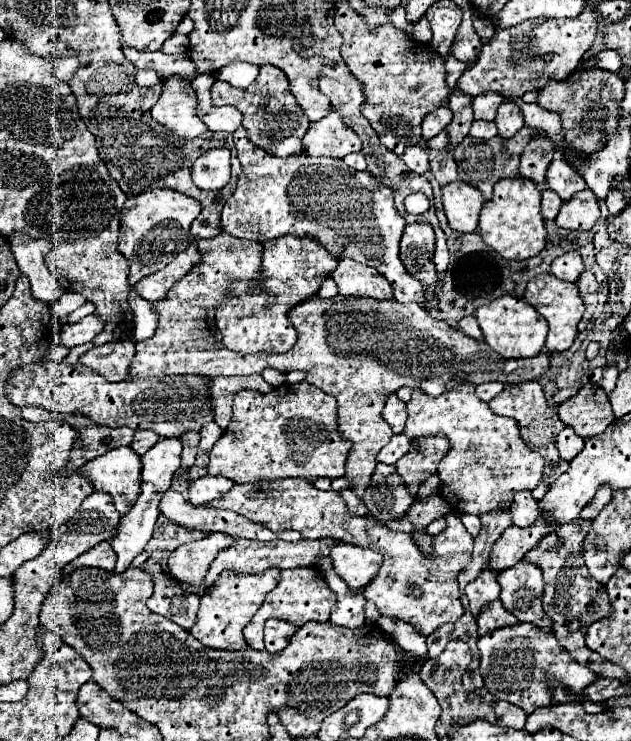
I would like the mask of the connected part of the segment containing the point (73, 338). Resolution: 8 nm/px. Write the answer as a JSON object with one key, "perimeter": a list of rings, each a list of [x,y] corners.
{"perimeter":[[[93,314],[93,316],[87,316],[83,318],[81,322],[77,324],[65,324],[63,326],[63,334],[61,334],[61,340],[65,346],[73,348],[77,344],[85,344],[85,342],[91,342],[95,338],[95,334],[99,334],[103,330],[103,322]]]}

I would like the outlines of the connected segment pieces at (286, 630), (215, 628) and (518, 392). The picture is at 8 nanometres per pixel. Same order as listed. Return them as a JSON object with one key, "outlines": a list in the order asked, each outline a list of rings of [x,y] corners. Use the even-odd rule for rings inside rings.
{"outlines":[[[[267,620],[267,624],[265,624],[265,650],[271,654],[283,650],[295,632],[297,632],[297,626],[287,624],[285,620]]],[[[267,570],[255,576],[221,576],[211,586],[211,592],[201,596],[197,622],[189,632],[207,648],[249,650],[249,644],[243,638],[243,628],[251,622],[251,618],[263,604],[265,594],[271,592],[279,582],[279,572],[281,570]]],[[[521,382],[521,384],[511,384],[507,386],[499,396],[495,396],[495,400],[489,402],[491,410],[499,416],[511,416],[519,422],[519,430],[521,430],[521,438],[527,446],[533,446],[541,452],[541,456],[545,458],[545,464],[551,466],[551,474],[549,478],[545,480],[547,484],[553,484],[555,478],[565,472],[565,462],[559,464],[559,452],[555,448],[555,436],[557,432],[563,428],[559,424],[559,416],[555,412],[555,408],[547,402],[545,394],[543,394],[543,388],[539,386],[539,382]],[[555,426],[555,428],[553,428]]]]}

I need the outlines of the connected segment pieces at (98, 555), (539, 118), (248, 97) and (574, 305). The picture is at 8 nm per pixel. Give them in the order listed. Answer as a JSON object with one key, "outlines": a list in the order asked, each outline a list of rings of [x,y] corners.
{"outlines":[[[[99,542],[97,546],[93,546],[91,550],[83,552],[75,562],[67,564],[67,568],[61,572],[59,578],[71,574],[75,568],[81,566],[97,566],[97,568],[105,568],[105,570],[115,570],[115,552],[111,548],[111,542]]],[[[531,90],[527,94],[523,94],[523,100],[511,100],[517,106],[521,106],[521,110],[525,112],[525,124],[535,128],[535,130],[543,130],[549,132],[549,138],[555,140],[559,146],[563,146],[563,134],[561,134],[561,118],[537,104],[525,104],[525,102],[535,102],[537,100],[537,92]]],[[[271,64],[261,66],[255,84],[251,84],[251,88],[245,90],[231,88],[231,84],[217,80],[211,88],[211,98],[215,106],[229,104],[239,108],[239,112],[243,114],[243,126],[247,130],[249,140],[255,146],[263,148],[265,152],[275,156],[291,156],[291,154],[305,152],[303,136],[309,130],[309,118],[305,116],[303,108],[297,104],[295,96],[291,96],[287,76],[279,68]]],[[[539,274],[533,280],[527,282],[525,290],[525,300],[539,310],[541,316],[549,322],[549,334],[547,334],[547,350],[549,352],[563,352],[571,348],[575,336],[577,336],[577,322],[581,320],[585,312],[585,302],[581,300],[579,288],[573,282],[563,282],[555,278],[553,274]]]]}

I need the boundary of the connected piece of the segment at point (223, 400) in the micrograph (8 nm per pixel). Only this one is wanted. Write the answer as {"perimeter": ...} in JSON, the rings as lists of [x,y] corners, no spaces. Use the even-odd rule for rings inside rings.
{"perimeter":[[[251,374],[251,376],[233,376],[233,378],[209,378],[209,398],[213,404],[213,422],[219,428],[227,428],[231,420],[231,406],[233,406],[233,396],[243,389],[257,390],[267,393],[274,388],[263,380],[261,374]]]}

